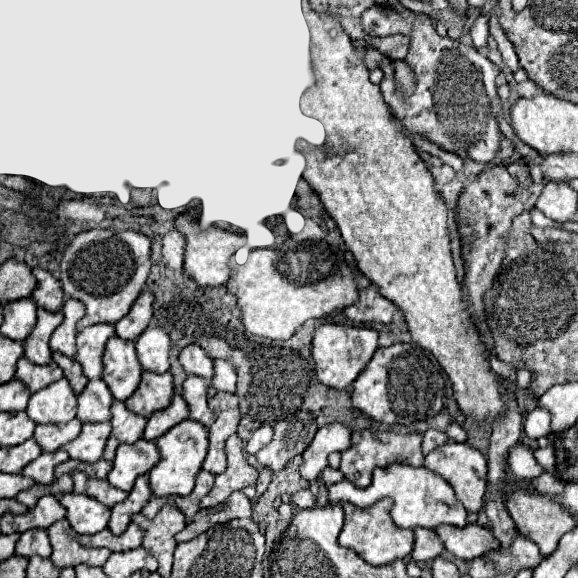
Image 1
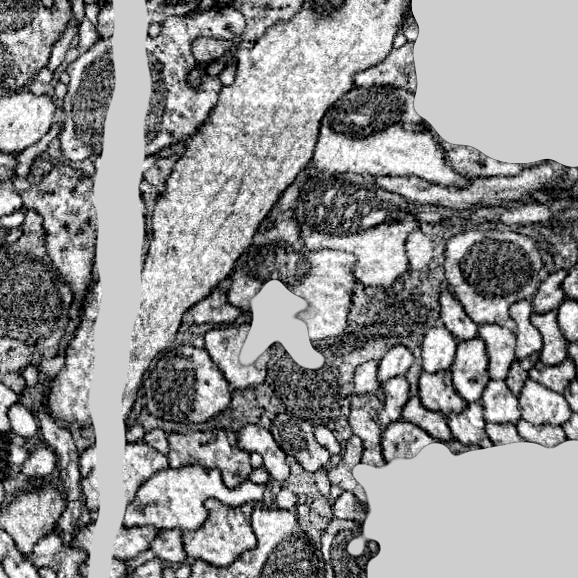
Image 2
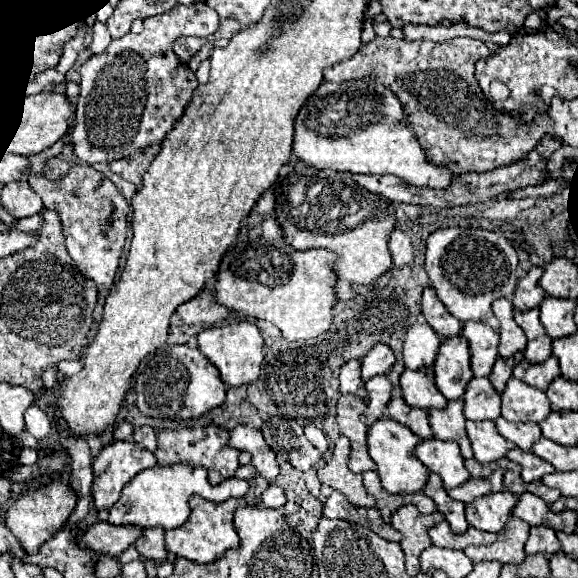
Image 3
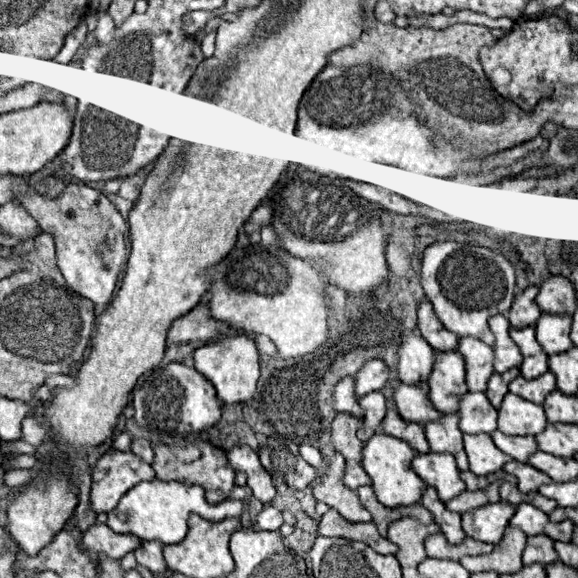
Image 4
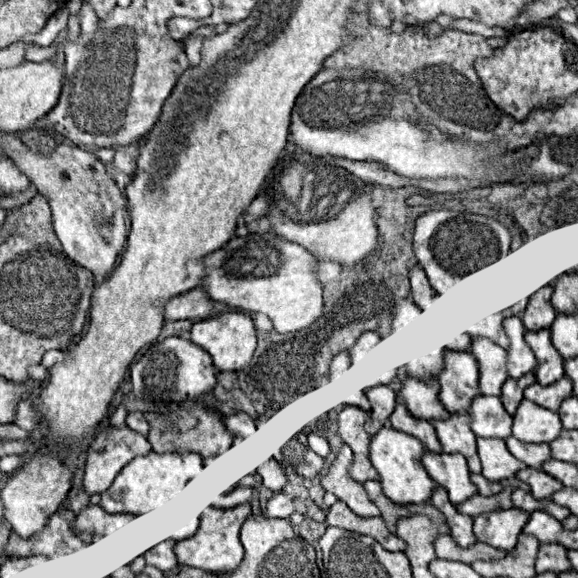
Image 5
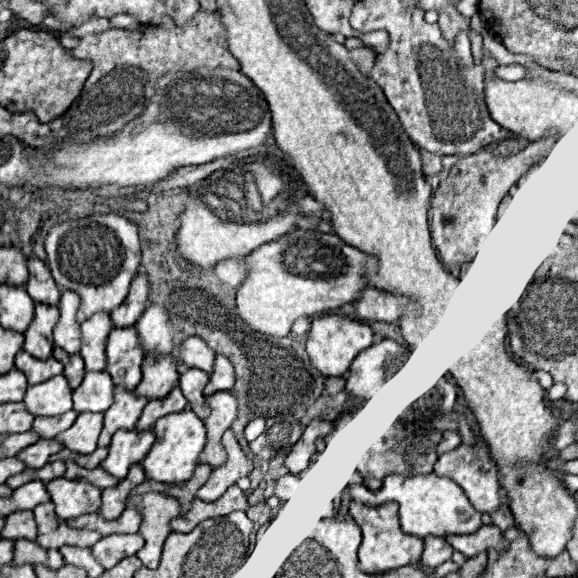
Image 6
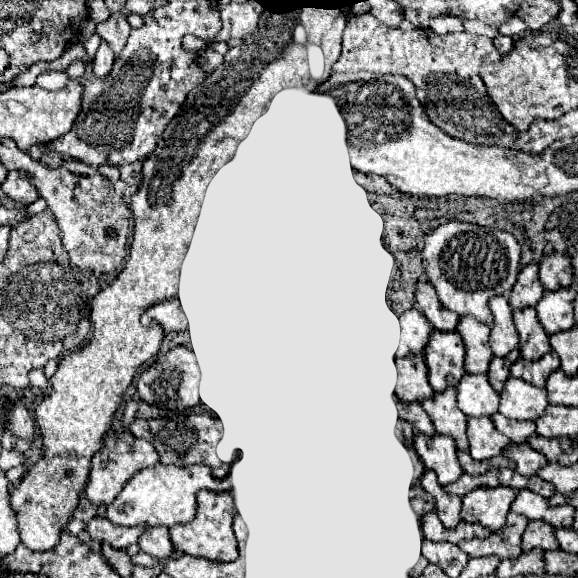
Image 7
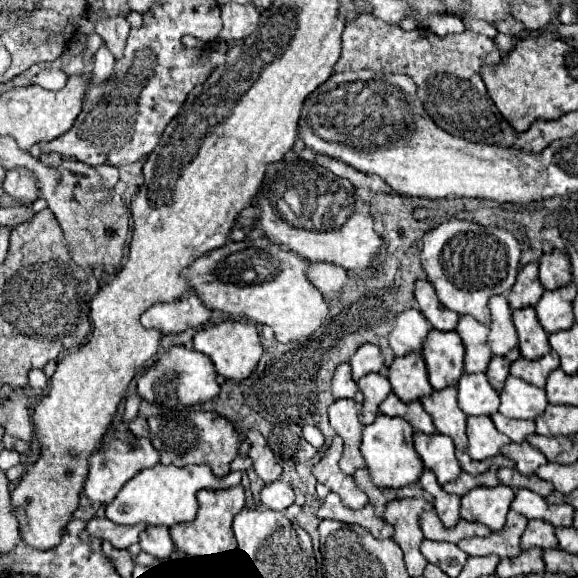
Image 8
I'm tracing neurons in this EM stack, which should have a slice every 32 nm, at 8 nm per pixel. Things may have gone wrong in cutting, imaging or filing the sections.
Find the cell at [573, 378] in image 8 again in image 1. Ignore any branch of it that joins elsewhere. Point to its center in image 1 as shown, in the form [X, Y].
[13, 397]

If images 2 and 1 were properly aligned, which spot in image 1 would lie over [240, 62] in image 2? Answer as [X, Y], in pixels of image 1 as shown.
[363, 60]

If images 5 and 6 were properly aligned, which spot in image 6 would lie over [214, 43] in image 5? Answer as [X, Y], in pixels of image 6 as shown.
[347, 53]

